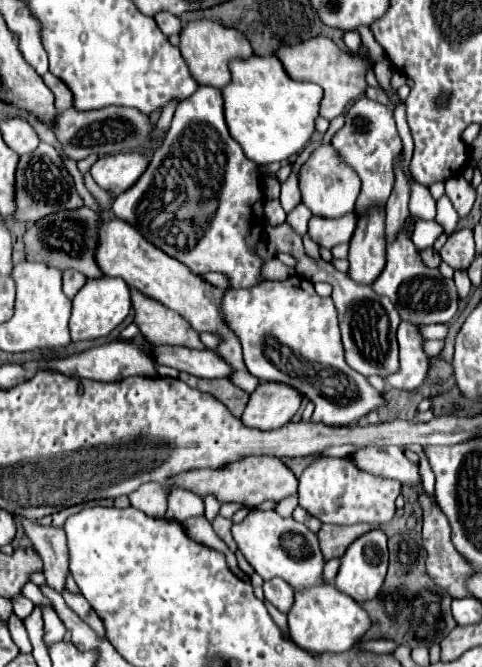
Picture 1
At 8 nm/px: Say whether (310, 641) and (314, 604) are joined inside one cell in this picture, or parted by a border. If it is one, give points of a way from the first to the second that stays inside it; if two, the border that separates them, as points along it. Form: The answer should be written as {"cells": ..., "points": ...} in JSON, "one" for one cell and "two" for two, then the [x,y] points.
{"cells":"one","points":[[315,624]]}

